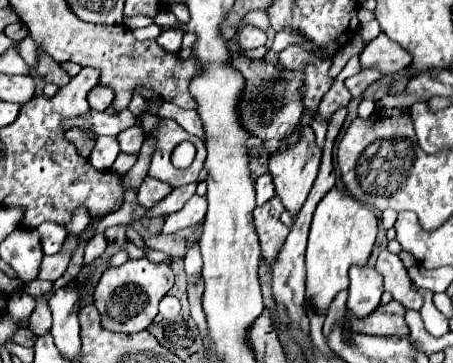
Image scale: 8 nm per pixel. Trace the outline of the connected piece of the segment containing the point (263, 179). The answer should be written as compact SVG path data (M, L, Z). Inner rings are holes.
M269 173L261 175L255 183L256 191L256 205L261 206L263 203L267 203L273 195L275 195L275 187L273 187L273 179Z

